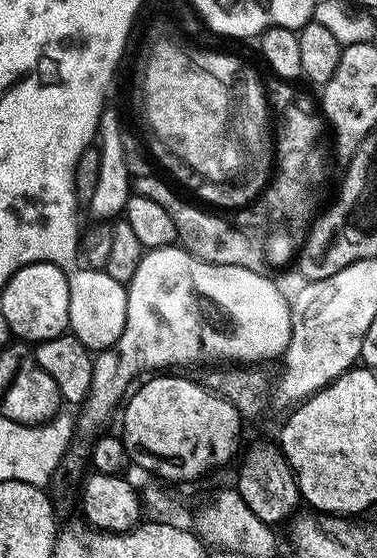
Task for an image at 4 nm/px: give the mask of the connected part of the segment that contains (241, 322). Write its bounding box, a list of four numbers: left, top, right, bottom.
[114,245,291,379]

